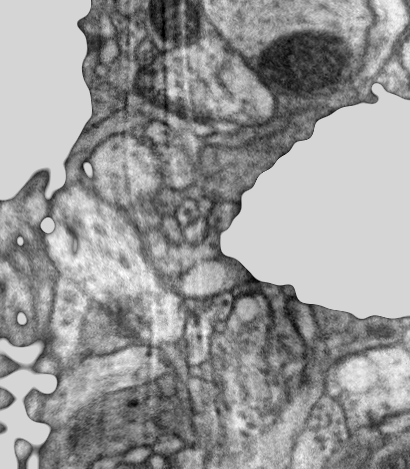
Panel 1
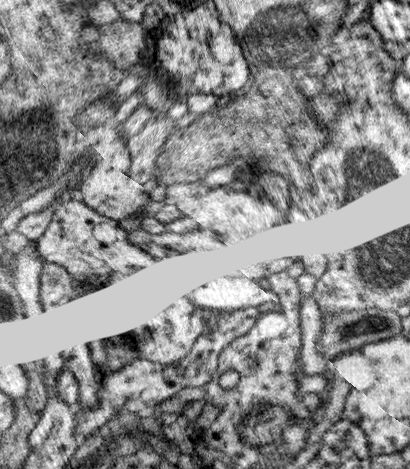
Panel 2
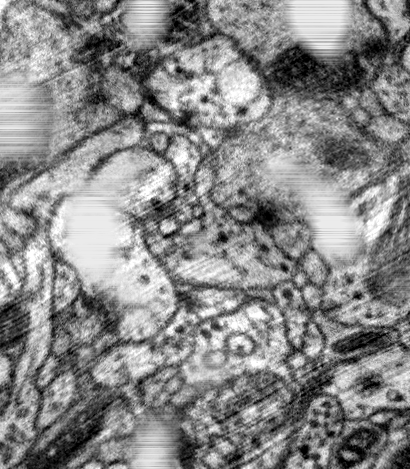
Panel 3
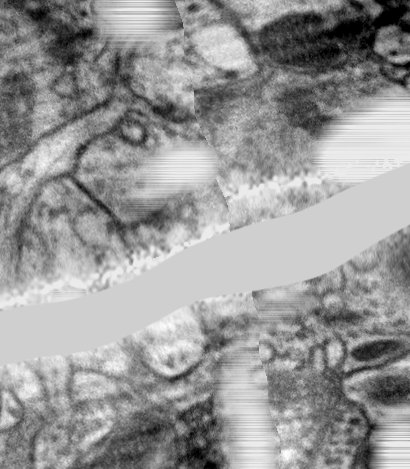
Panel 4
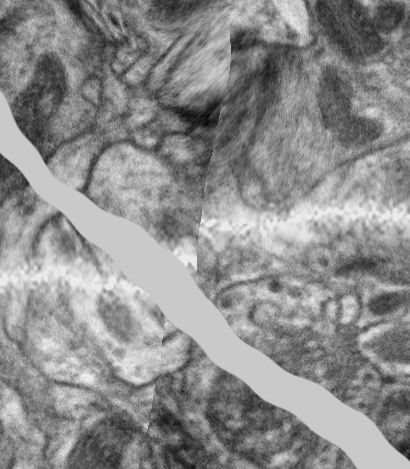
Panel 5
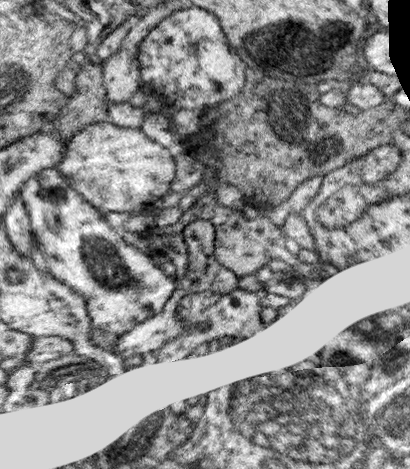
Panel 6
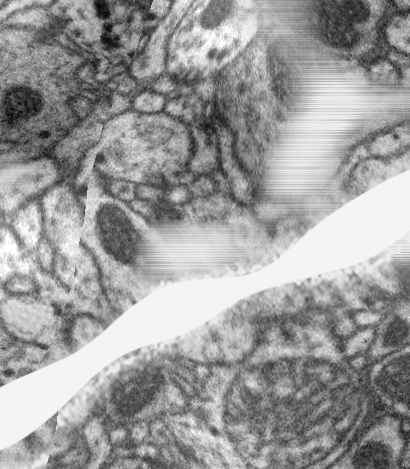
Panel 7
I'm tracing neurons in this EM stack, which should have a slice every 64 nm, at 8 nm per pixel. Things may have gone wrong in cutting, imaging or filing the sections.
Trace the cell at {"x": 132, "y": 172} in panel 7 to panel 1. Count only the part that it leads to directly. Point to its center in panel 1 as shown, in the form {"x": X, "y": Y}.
{"x": 123, "y": 165}

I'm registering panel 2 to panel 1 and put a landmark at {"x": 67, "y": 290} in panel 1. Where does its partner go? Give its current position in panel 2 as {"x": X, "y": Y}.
{"x": 51, "y": 278}

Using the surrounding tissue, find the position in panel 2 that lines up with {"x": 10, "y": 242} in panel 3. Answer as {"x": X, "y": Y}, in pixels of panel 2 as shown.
{"x": 8, "y": 240}

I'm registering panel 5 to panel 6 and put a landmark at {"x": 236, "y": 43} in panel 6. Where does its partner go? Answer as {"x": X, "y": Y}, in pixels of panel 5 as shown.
{"x": 313, "y": 4}

